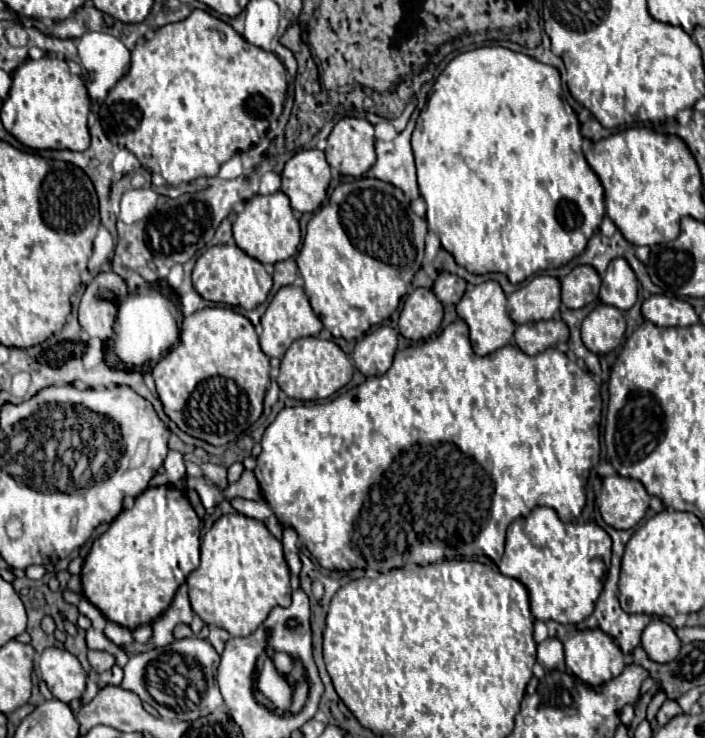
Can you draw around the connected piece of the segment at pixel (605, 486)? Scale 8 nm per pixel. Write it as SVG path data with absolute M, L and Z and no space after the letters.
M612 475L602 479L602 519L614 529L634 527L646 513L650 495L634 479Z

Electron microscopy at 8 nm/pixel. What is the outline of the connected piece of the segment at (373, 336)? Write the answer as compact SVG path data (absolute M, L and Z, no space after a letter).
M376 327L372 333L364 335L352 353L354 365L364 375L382 375L390 369L394 351L398 343L398 331L392 327Z

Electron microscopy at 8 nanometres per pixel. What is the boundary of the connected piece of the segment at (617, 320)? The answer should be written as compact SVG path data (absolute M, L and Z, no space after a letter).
M598 305L582 323L582 341L592 353L602 355L620 345L624 331L622 311L612 305Z

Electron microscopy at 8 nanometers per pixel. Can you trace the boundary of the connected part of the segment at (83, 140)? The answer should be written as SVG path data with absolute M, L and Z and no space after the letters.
M44 55L42 59L26 59L12 73L12 87L2 105L2 123L22 145L30 149L70 149L82 151L90 145L86 117L90 111L90 97L80 75L72 75L64 59Z

